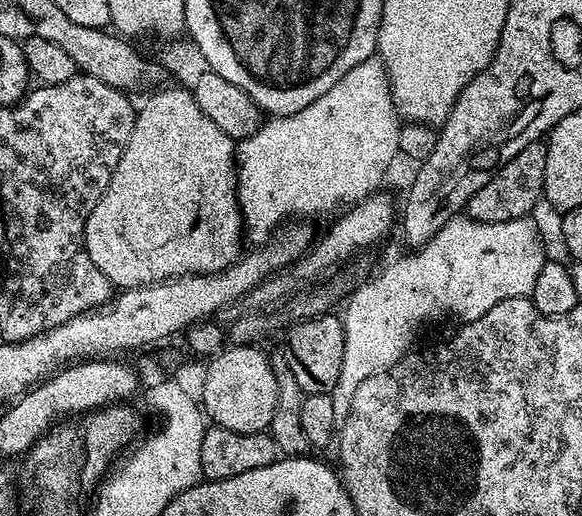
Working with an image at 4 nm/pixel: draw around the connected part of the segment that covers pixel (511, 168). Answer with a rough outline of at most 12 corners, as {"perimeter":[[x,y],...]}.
{"perimeter":[[547,145],[525,146],[473,198],[474,222],[534,213]]}

